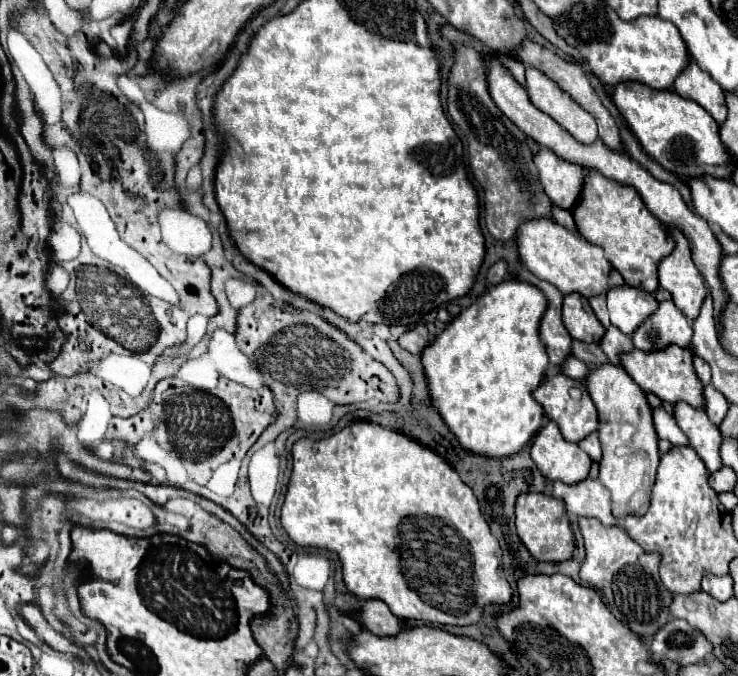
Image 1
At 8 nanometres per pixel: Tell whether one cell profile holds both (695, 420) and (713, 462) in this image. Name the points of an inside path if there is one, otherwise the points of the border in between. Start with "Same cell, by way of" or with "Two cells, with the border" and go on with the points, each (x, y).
Same cell, by way of (704, 429)

